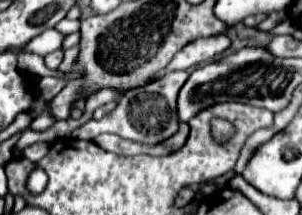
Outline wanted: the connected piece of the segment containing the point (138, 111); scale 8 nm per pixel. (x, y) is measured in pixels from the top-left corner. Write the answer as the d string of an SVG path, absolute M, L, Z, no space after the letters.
M178 70L170 72L164 78L150 82L146 88L132 88L118 98L118 104L112 112L106 114L106 120L90 120L72 132L72 138L94 140L98 134L110 132L124 140L132 140L138 144L160 144L178 132L178 112L176 112L176 98L182 84L188 80L188 72Z

